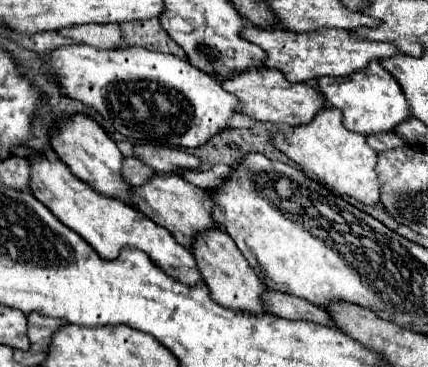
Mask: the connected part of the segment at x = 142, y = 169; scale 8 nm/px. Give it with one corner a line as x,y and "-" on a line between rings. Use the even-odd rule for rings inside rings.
125,157
123,159
123,173
121,173
121,177
125,179
125,183
131,183
133,187
145,183
153,173
155,171
151,167
147,167
145,163
141,163
137,157

